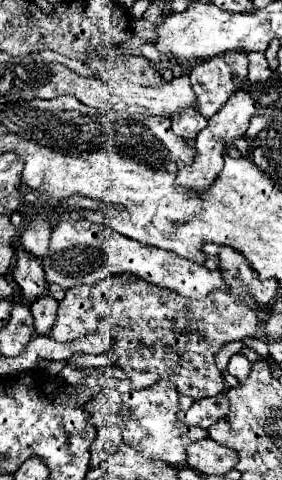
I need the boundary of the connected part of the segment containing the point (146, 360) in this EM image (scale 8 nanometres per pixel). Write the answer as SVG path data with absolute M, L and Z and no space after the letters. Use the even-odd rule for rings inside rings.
M117 274L89 286L69 288L59 302L57 324L49 336L57 342L73 342L93 332L111 334L115 338L117 364L129 374L133 388L153 386L163 376L177 386L179 396L201 400L225 390L223 376L215 366L217 350L221 350L225 342L253 338L257 324L259 320L253 310L237 304L223 292L215 292L213 298L207 300L189 300L171 290L147 284L133 274ZM93 308L101 308L101 314L93 314Z

